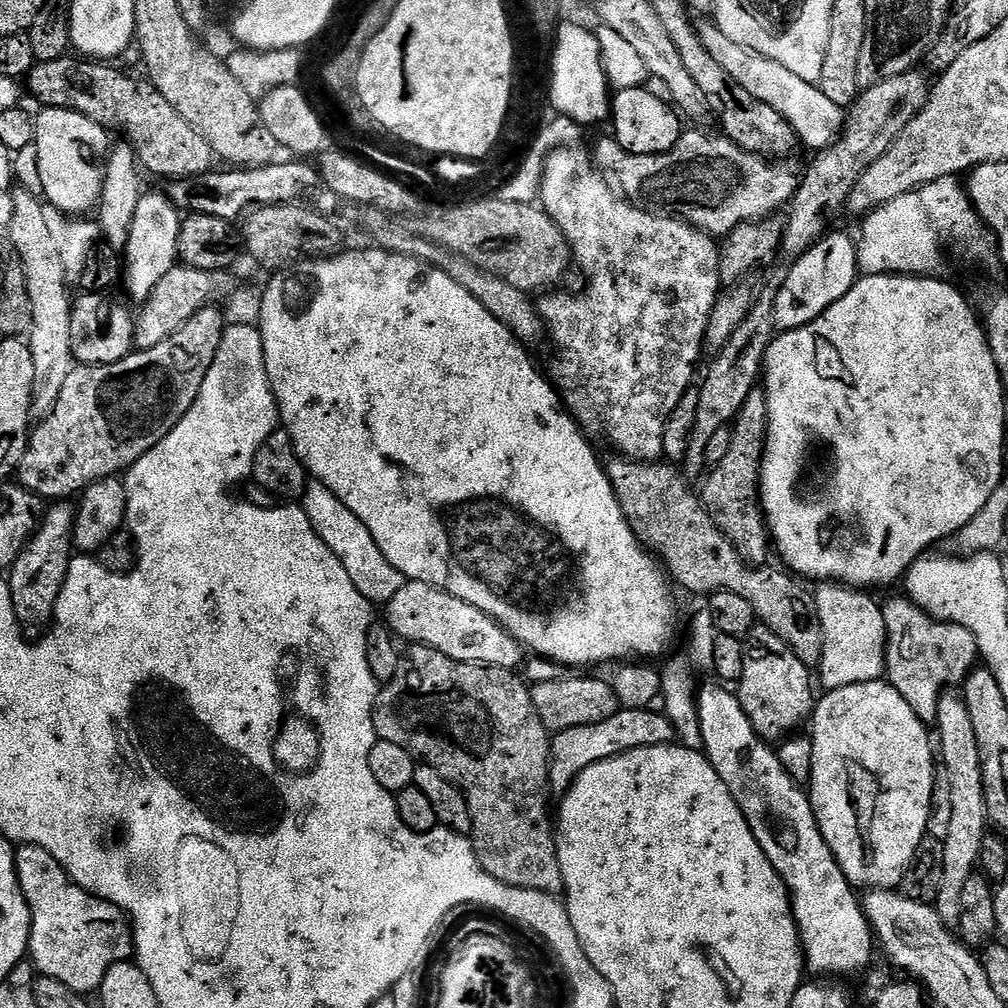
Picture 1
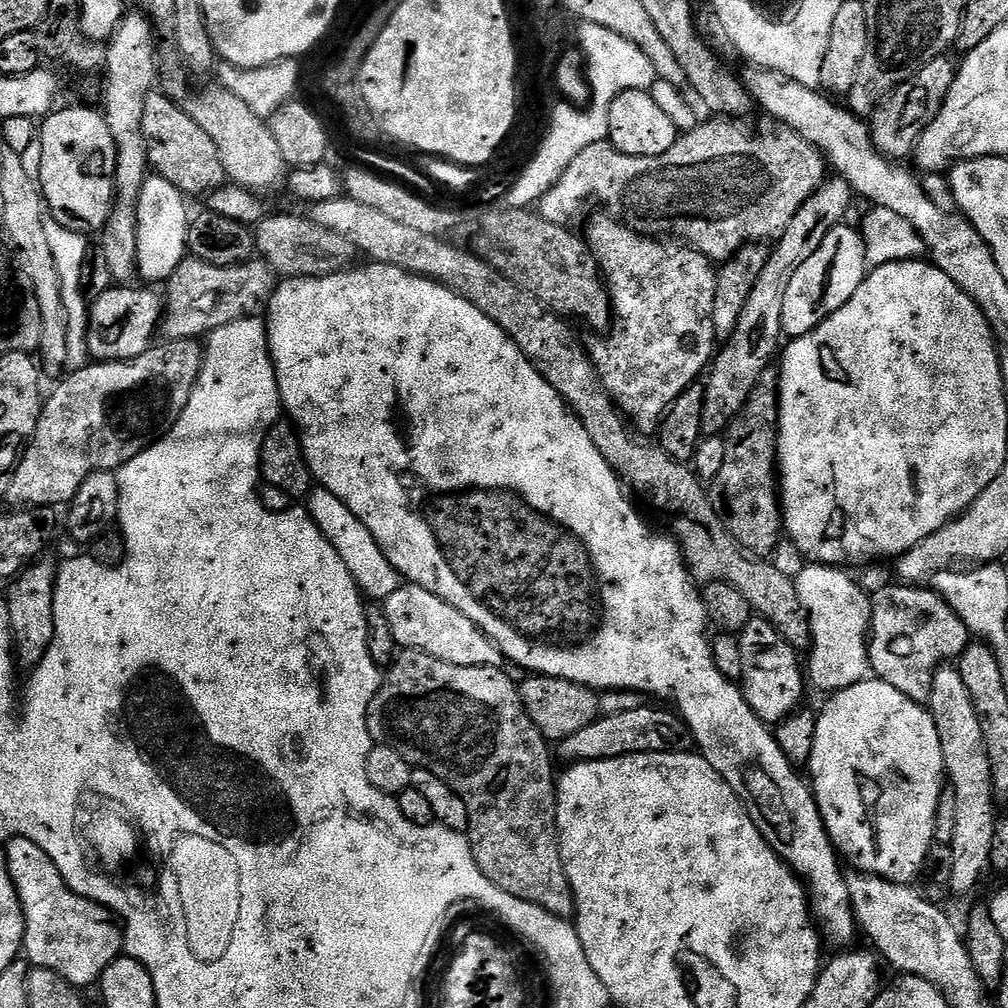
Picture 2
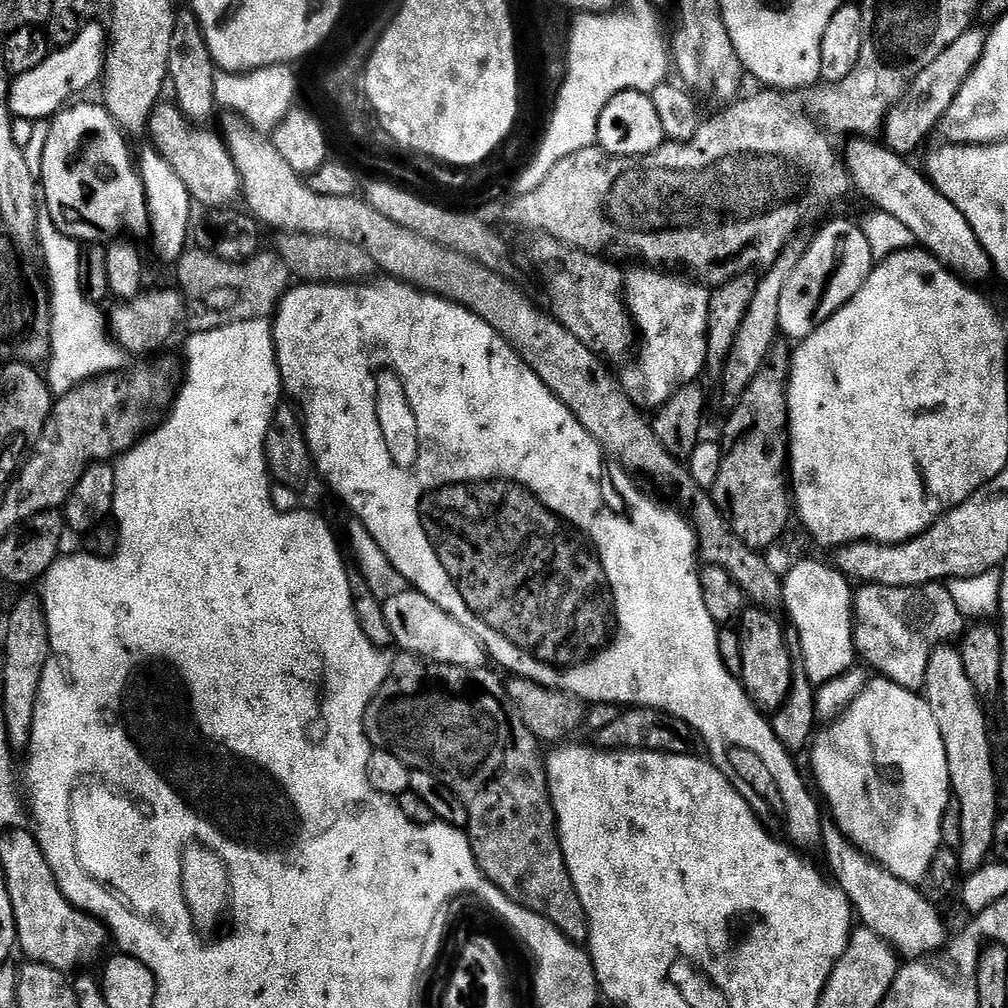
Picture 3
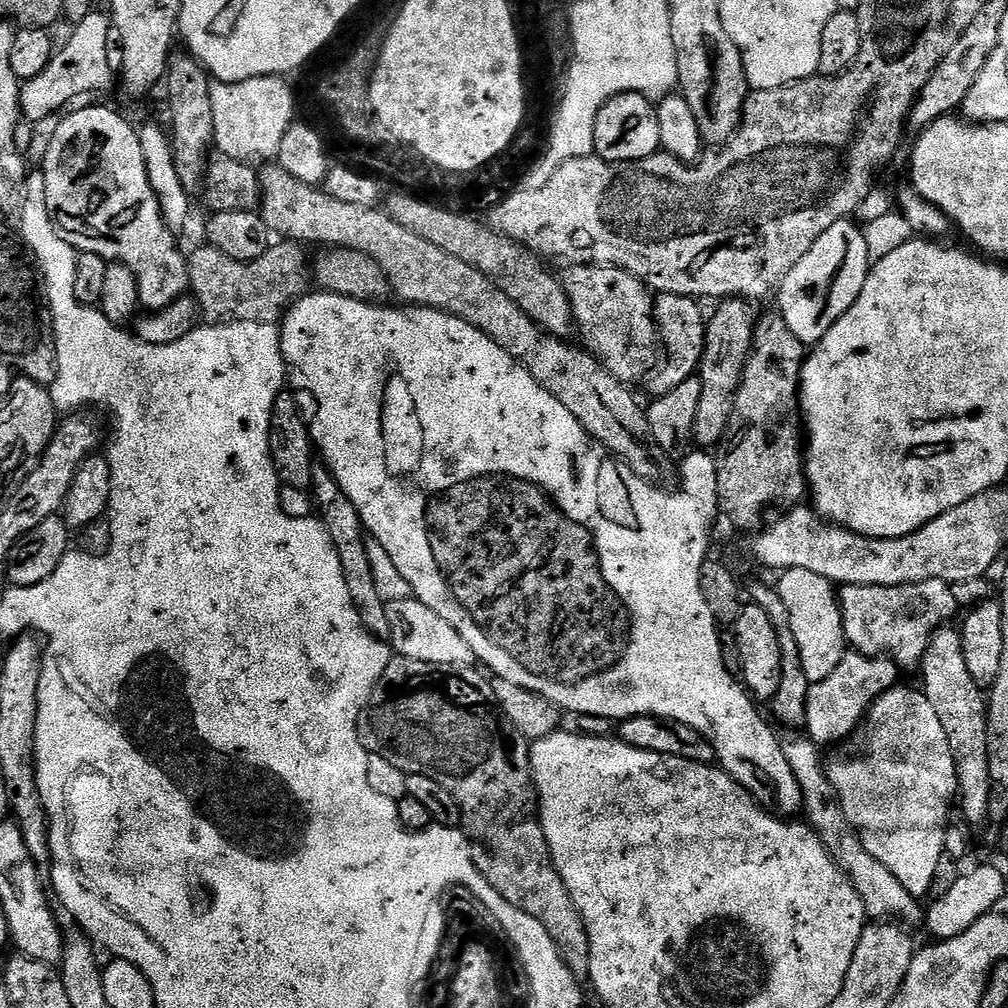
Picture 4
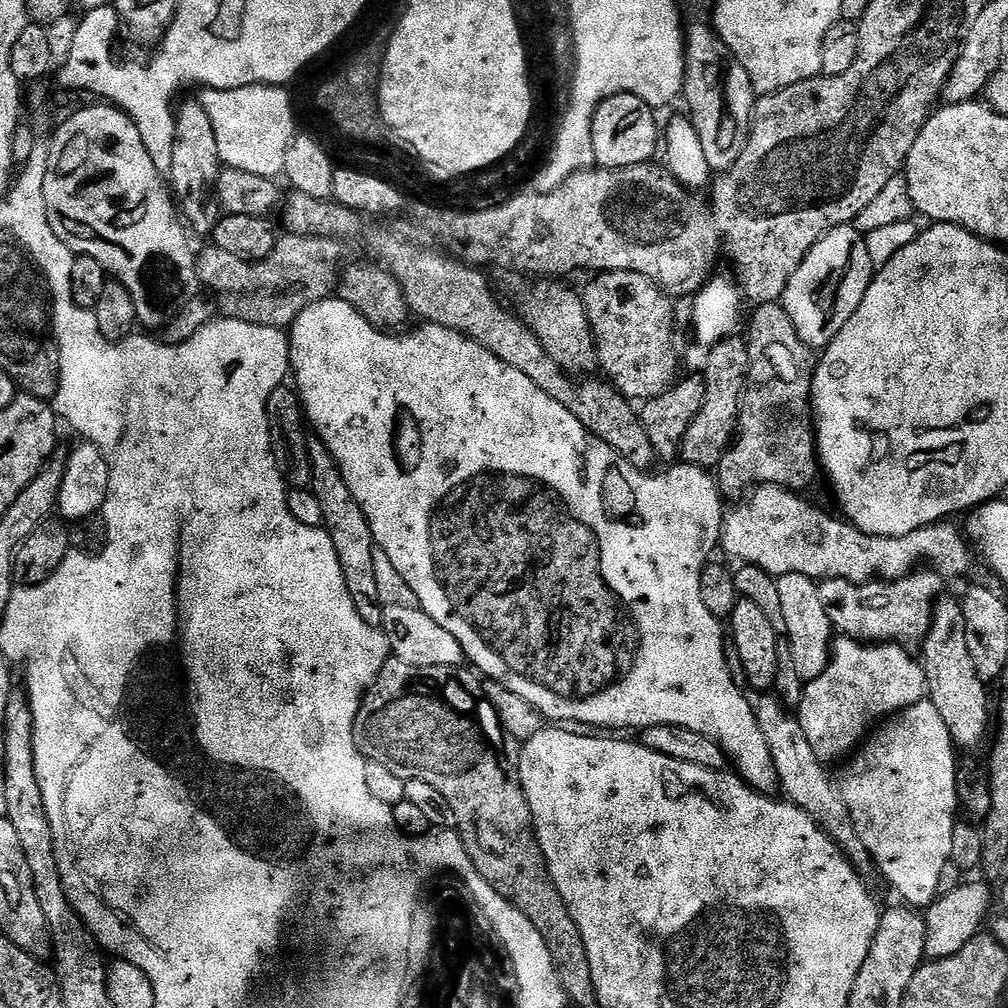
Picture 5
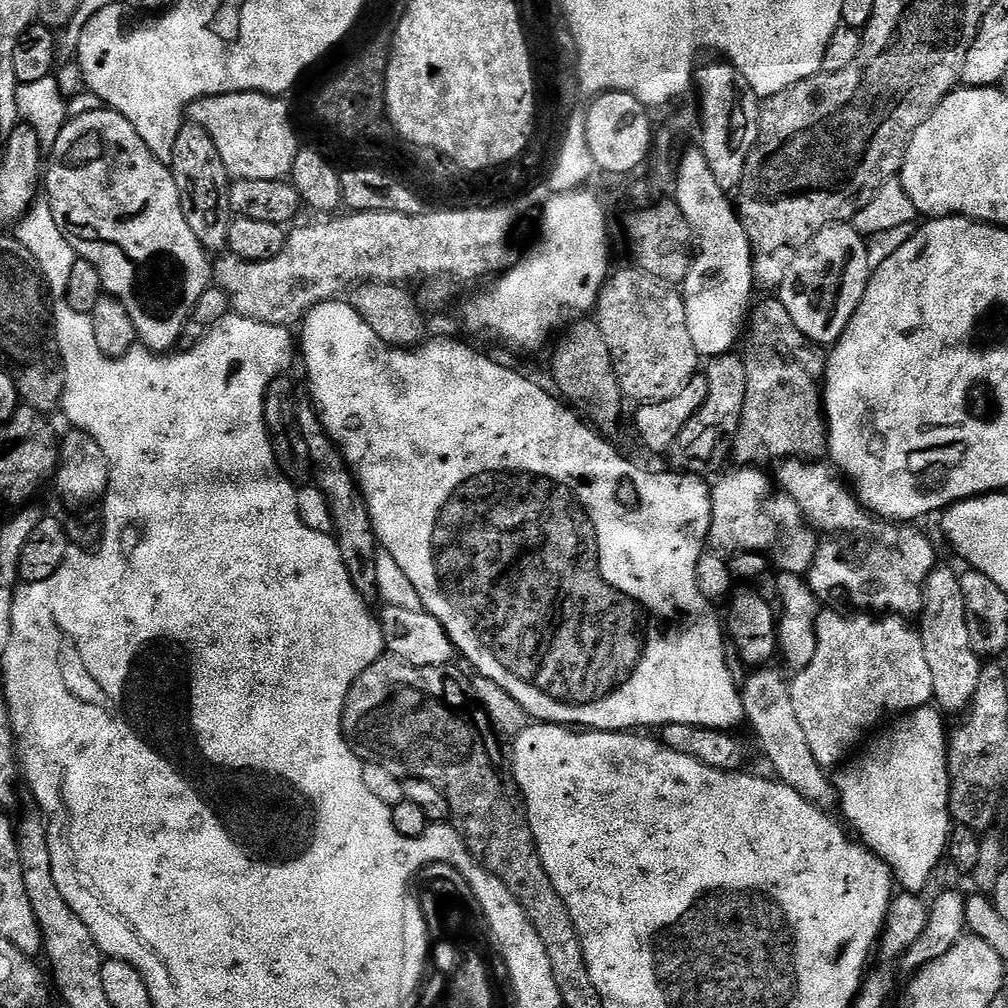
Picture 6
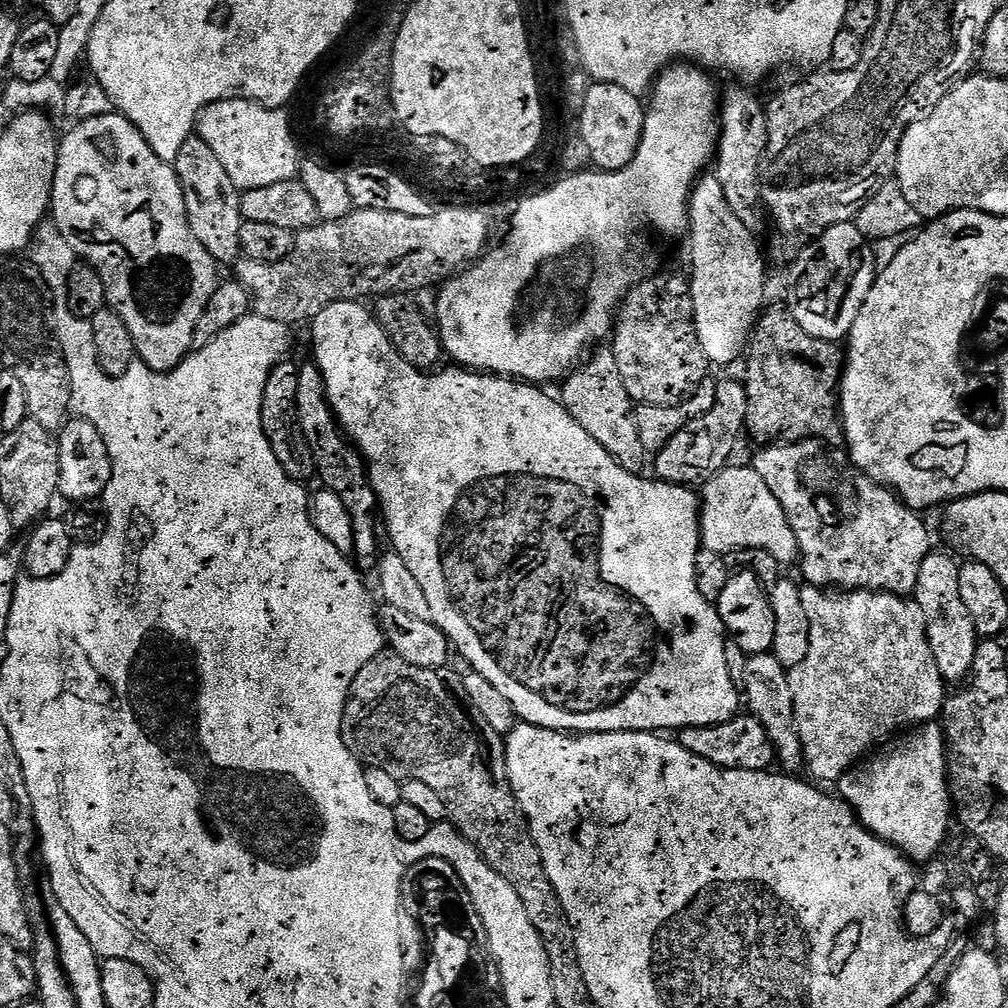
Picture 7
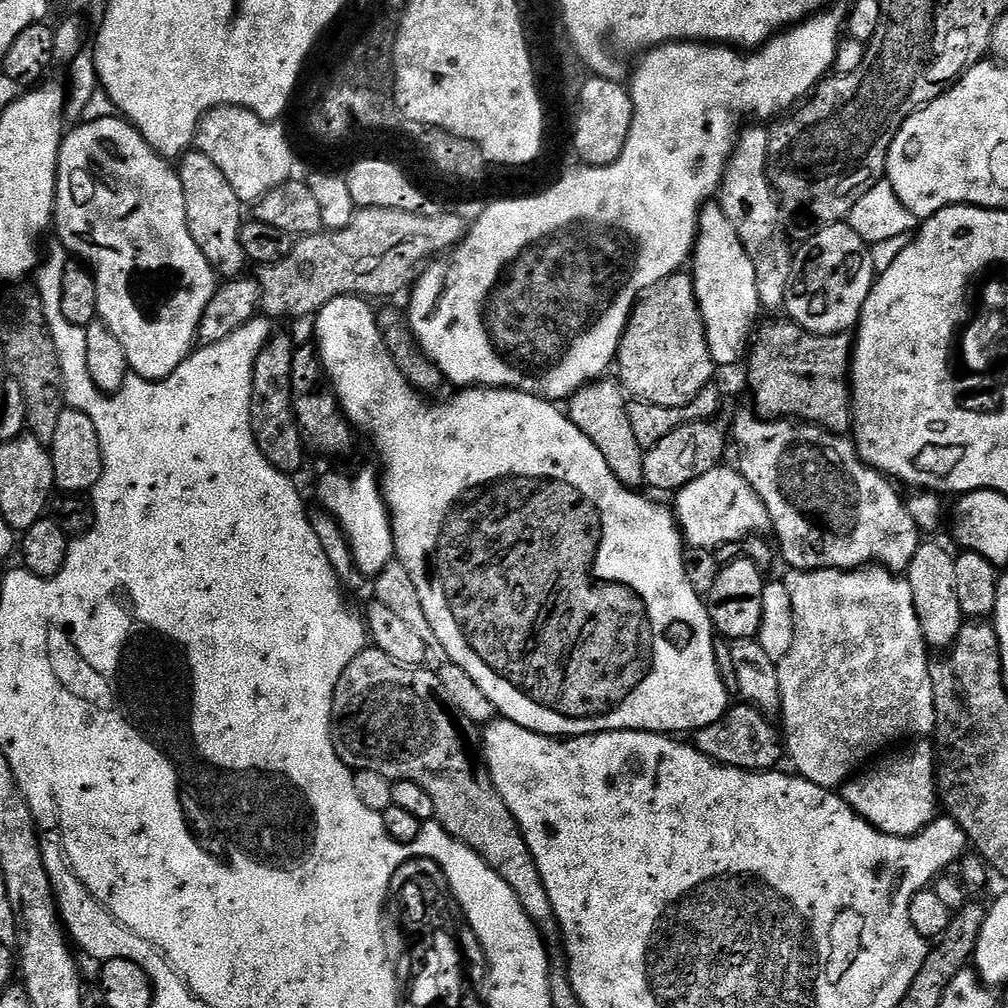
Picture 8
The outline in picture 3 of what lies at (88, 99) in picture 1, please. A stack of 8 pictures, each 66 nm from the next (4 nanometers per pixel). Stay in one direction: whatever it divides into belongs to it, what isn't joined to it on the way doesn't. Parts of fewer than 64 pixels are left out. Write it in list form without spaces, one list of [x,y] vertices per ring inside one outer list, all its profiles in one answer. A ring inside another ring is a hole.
[[[161,102],[156,105],[152,116],[148,119],[146,136],[151,147],[156,149],[166,162],[170,162],[174,174],[182,178],[186,190],[191,194],[193,201],[200,204],[204,210],[224,210],[235,200],[241,199],[244,191],[242,178],[238,166],[234,166],[234,158],[228,153],[224,144],[223,135],[219,131],[207,132],[204,126],[197,126],[181,114],[179,108],[172,102]]]

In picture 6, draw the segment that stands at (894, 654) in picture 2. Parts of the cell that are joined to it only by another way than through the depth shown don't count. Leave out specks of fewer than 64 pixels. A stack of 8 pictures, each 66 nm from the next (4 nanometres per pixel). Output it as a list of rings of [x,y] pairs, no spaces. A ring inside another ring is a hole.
[[[888,522],[880,527],[884,528],[876,532],[876,545],[865,554],[861,564],[843,560],[836,556],[832,548],[821,547],[817,551],[806,573],[806,583],[821,605],[832,610],[859,610],[864,614],[891,614],[901,618],[915,617],[923,609],[924,580],[938,564],[935,546],[916,529],[919,527],[901,526],[896,522]]]

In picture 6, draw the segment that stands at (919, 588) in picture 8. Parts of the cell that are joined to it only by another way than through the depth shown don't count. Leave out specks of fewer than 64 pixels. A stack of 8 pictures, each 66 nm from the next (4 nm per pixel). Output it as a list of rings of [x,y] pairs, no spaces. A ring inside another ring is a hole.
[[[943,566],[933,568],[924,580],[924,607],[919,613],[919,620],[922,650],[926,650],[926,663],[934,677],[935,703],[941,713],[963,713],[978,688],[982,660],[976,655],[974,646],[970,646],[970,626],[966,626],[966,608],[957,573]]]

